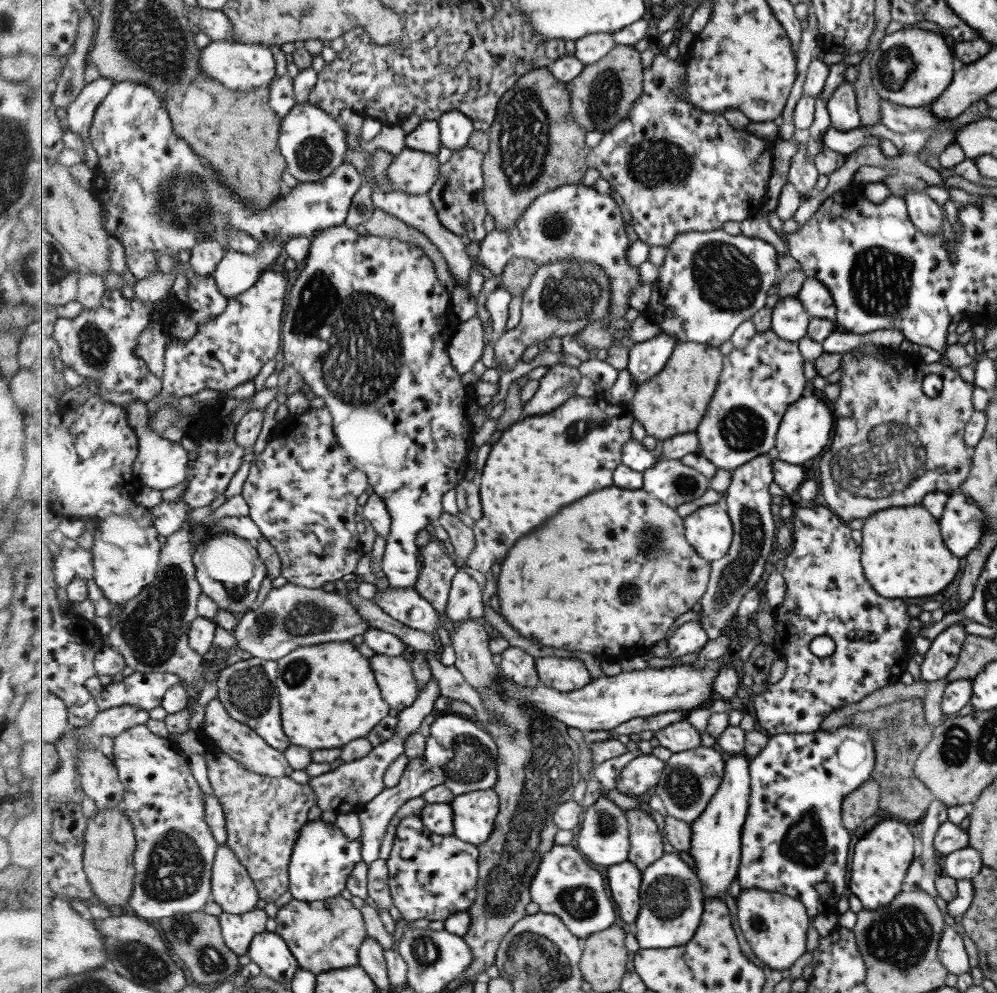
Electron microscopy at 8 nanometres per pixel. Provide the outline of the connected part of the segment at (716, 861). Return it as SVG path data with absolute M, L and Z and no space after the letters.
M744 754L728 756L726 777L718 793L711 798L706 812L692 823L693 847L691 863L703 884L705 899L725 898L731 890L733 880L738 877L742 861L743 829L749 816L751 794L750 758Z

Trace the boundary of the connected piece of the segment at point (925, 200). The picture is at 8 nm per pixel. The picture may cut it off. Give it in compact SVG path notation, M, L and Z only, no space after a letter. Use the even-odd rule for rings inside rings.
M908 191L902 198L908 219L919 232L927 235L942 232L940 206L924 191Z

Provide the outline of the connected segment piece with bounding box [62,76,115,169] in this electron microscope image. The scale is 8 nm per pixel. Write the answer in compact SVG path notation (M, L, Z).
M103 76L87 83L77 99L62 112L66 128L83 135L83 138L85 138L85 146L87 146L85 162L91 169L97 167L98 155L92 148L89 130L91 129L97 108L107 98L107 95L113 89L113 85L115 85L115 82L111 78Z

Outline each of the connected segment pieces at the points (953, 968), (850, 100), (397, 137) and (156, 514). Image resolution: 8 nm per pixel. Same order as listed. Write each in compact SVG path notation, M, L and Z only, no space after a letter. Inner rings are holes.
M944 924L936 949L938 962L947 970L947 973L956 976L967 973L969 969L962 939L952 927Z
M843 80L826 102L830 126L840 131L850 131L860 126L857 95L854 83Z
M383 124L380 131L369 141L358 139L358 145L366 156L373 154L377 149L390 152L395 157L400 155L406 145L407 132L399 125Z
M183 496L178 498L177 502L163 500L152 508L154 526L163 537L169 538L183 527L187 515L190 514L189 510L191 508Z

